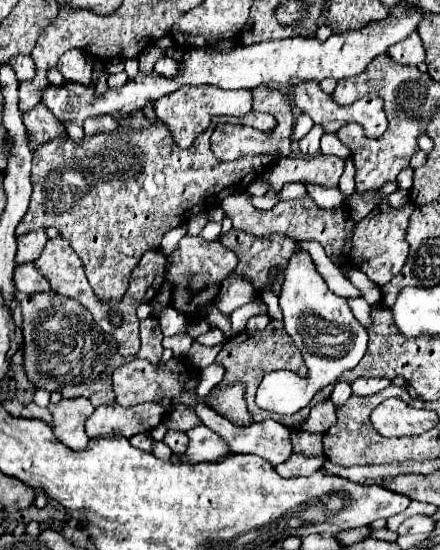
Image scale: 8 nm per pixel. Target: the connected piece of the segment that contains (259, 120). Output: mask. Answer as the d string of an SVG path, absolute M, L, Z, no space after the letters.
M249 111L245 117L237 119L237 117L215 117L213 123L217 125L219 121L227 121L227 123L243 123L243 125L251 125L251 127L257 127L261 131L271 131L277 121L273 115L267 115L267 113L259 113L259 111Z

